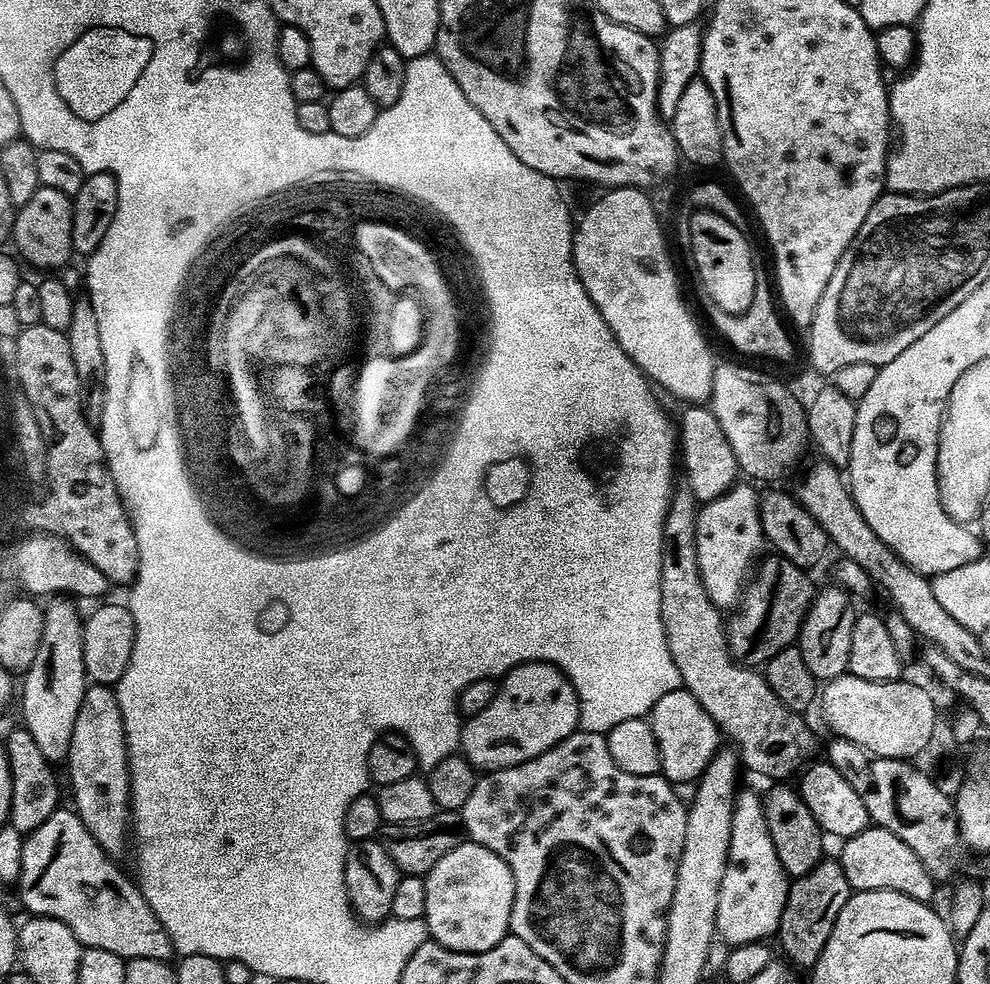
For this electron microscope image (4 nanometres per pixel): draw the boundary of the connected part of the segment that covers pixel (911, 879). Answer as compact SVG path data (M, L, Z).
M870 826L858 834L847 837L838 853L838 859L842 870L846 874L846 882L858 892L869 892L870 890L894 890L906 894L915 900L925 902L931 901L932 895L938 888L937 881L922 866L918 854L902 842L890 830L879 826Z

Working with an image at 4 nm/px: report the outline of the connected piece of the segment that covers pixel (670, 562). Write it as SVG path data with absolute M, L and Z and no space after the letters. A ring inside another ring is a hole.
M686 486L673 491L672 501L668 504L666 518L662 526L662 570L660 571L660 613L662 626L666 634L666 646L670 650L670 658L674 658L674 666L678 666L680 683L710 714L717 728L725 737L733 740L741 765L760 776L769 776L772 782L784 782L788 775L799 769L809 759L816 740L808 729L805 717L798 712L791 712L770 690L763 675L755 667L745 666L739 660L733 660L728 648L726 620L721 609L706 594L706 586L698 570L698 550L696 549L696 513L698 501L696 495Z

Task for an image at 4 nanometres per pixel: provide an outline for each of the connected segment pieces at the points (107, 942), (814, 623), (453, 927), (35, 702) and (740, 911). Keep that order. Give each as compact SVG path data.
M71 807L56 809L42 826L27 833L22 846L22 870L18 881L20 900L29 908L32 916L49 916L70 926L84 948L111 950L124 957L125 961L134 958L158 958L171 961L174 956L172 939L166 934L162 922L150 910L146 898L139 890L137 881L119 868L117 861L98 846L94 834L86 830L82 818Z
M839 586L824 588L815 593L808 613L800 627L798 647L802 658L806 658L806 666L810 666L810 674L816 676L817 681L827 682L845 675L850 662L850 630L854 630L857 613L848 609L850 594Z
M465 842L454 846L450 854L438 858L438 862L428 871L426 877L426 910L423 923L428 926L428 934L443 948L455 952L485 952L509 935L512 923L512 903L514 902L514 878L510 866L498 858L486 846Z
M56 598L52 605L44 608L44 630L38 654L27 672L23 673L24 689L19 689L18 704L24 711L23 727L27 728L30 738L38 742L38 750L50 762L67 761L70 750L70 738L74 738L74 722L78 718L78 710L82 706L84 691L90 686L88 671L84 665L84 620L82 612L75 608L73 601L68 598Z
M737 791L730 826L730 854L726 874L722 874L722 890L718 890L717 937L721 941L724 939L728 946L775 937L780 930L789 883L790 877L778 858L778 850L774 850L774 842L766 826L761 793Z

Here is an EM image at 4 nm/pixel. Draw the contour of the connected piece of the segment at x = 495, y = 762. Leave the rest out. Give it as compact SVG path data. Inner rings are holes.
M535 660L534 662L526 662L520 664L516 668L511 668L510 671L505 672L502 679L499 681L494 698L490 702L490 706L486 706L486 710L482 710L479 714L471 717L463 725L462 728L462 752L463 755L472 764L472 767L477 770L495 770L497 768L509 768L510 766L518 766L522 762L526 762L530 758L538 758L538 754L542 754L546 750L553 748L558 742L562 742L569 736L570 733L577 731L580 723L580 699L576 697L576 691L574 686L568 680L568 677L560 671L554 664L547 664L541 660Z

